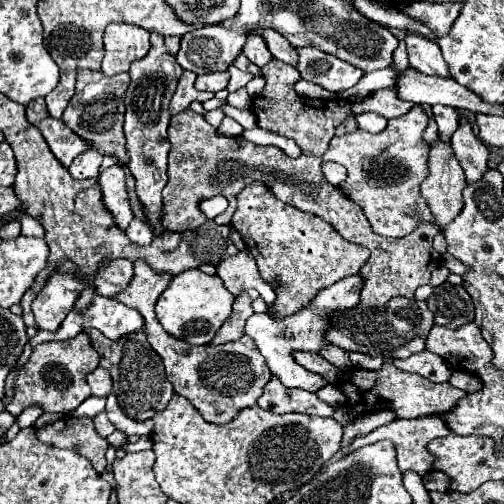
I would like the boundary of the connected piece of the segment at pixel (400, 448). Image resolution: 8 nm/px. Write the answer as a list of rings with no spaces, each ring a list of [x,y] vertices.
[[[432,415],[432,417],[420,417],[420,419],[394,419],[366,435],[360,435],[356,437],[350,445],[342,447],[342,455],[350,455],[354,453],[356,449],[364,447],[364,445],[370,445],[370,443],[376,443],[376,441],[392,441],[394,447],[396,447],[396,453],[398,453],[398,469],[402,473],[406,471],[416,471],[420,477],[424,477],[426,473],[432,471],[432,453],[428,453],[428,441],[434,441],[436,437],[448,437],[450,435],[450,429],[448,429],[448,423],[444,421],[444,415]]]

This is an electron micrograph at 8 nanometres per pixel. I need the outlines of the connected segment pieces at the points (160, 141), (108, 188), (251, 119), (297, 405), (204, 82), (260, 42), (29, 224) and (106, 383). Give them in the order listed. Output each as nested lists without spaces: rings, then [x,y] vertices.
[[[152,33],[150,35],[150,51],[140,61],[130,65],[130,87],[126,91],[126,121],[124,121],[124,135],[126,135],[126,149],[128,149],[128,169],[136,177],[136,193],[144,205],[148,215],[148,223],[154,227],[154,233],[162,233],[160,227],[160,207],[162,207],[162,189],[168,181],[166,175],[166,157],[170,151],[170,143],[166,137],[166,129],[170,123],[168,105],[176,91],[176,83],[182,75],[182,67],[176,63],[164,47],[164,37]]]
[[[112,165],[112,167],[104,169],[98,175],[98,183],[100,183],[100,189],[102,189],[104,207],[112,215],[116,227],[120,231],[126,231],[128,223],[134,219],[134,215],[132,215],[132,209],[130,209],[122,167],[120,165]]]
[[[224,105],[222,111],[224,111],[226,115],[230,115],[232,119],[236,119],[244,129],[254,129],[254,127],[258,127],[258,125],[256,125],[256,115],[254,115],[250,109],[234,109],[234,107],[230,107],[230,105]]]
[[[272,377],[264,387],[258,405],[272,413],[306,413],[318,417],[332,417],[332,413],[336,411],[336,407],[322,403],[314,393],[288,389],[276,377]]]
[[[208,73],[208,75],[198,75],[196,77],[196,89],[198,91],[220,91],[220,89],[226,89],[226,83],[228,83],[228,73]]]
[[[260,33],[248,35],[242,53],[244,53],[254,65],[258,65],[258,67],[266,65],[266,63],[270,61],[270,57],[272,57],[272,55],[268,53],[268,47],[264,45],[264,39],[260,39]]]
[[[26,213],[18,217],[22,223],[22,235],[32,235],[32,237],[44,237],[44,227],[40,225],[40,221],[36,221],[34,217],[28,217]]]
[[[98,367],[94,375],[88,375],[88,385],[92,389],[92,395],[96,397],[108,397],[112,393],[112,379],[106,369]]]

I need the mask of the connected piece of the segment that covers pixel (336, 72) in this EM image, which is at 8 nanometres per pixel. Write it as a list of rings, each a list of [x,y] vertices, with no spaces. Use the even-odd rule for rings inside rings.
[[[302,47],[298,53],[298,71],[302,79],[318,83],[332,93],[346,91],[364,77],[364,71],[358,67],[352,67],[350,63],[340,61],[338,57],[328,55],[316,47]]]

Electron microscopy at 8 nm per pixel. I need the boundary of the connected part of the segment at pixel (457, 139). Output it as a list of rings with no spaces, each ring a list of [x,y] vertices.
[[[460,113],[460,121],[458,121],[458,129],[454,131],[450,145],[454,149],[456,159],[460,161],[460,165],[464,167],[466,173],[466,181],[478,181],[482,177],[482,173],[488,169],[488,147],[474,135],[472,131],[472,123],[470,119]]]

